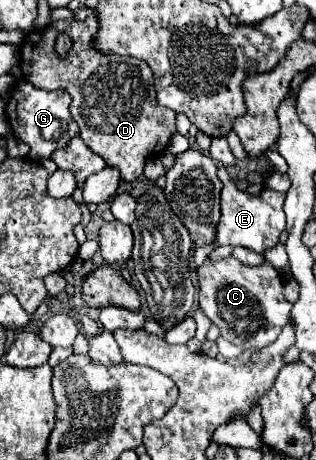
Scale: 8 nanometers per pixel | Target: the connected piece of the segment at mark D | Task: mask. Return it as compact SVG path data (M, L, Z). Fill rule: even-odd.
M87 17L85 21L57 21L45 29L35 29L27 35L27 39L21 45L21 71L23 77L33 83L39 89L65 89L73 103L71 103L71 117L81 129L81 139L105 159L107 165L117 167L121 171L123 181L135 181L145 167L145 159L159 155L167 145L169 139L175 133L175 111L161 107L155 99L153 89L153 73L145 61L133 59L133 57L119 57L119 55L103 55L95 53L89 47L91 37L97 33L97 19ZM59 33L65 33L71 37L73 45L67 53L67 57L59 59L55 51L55 37Z

